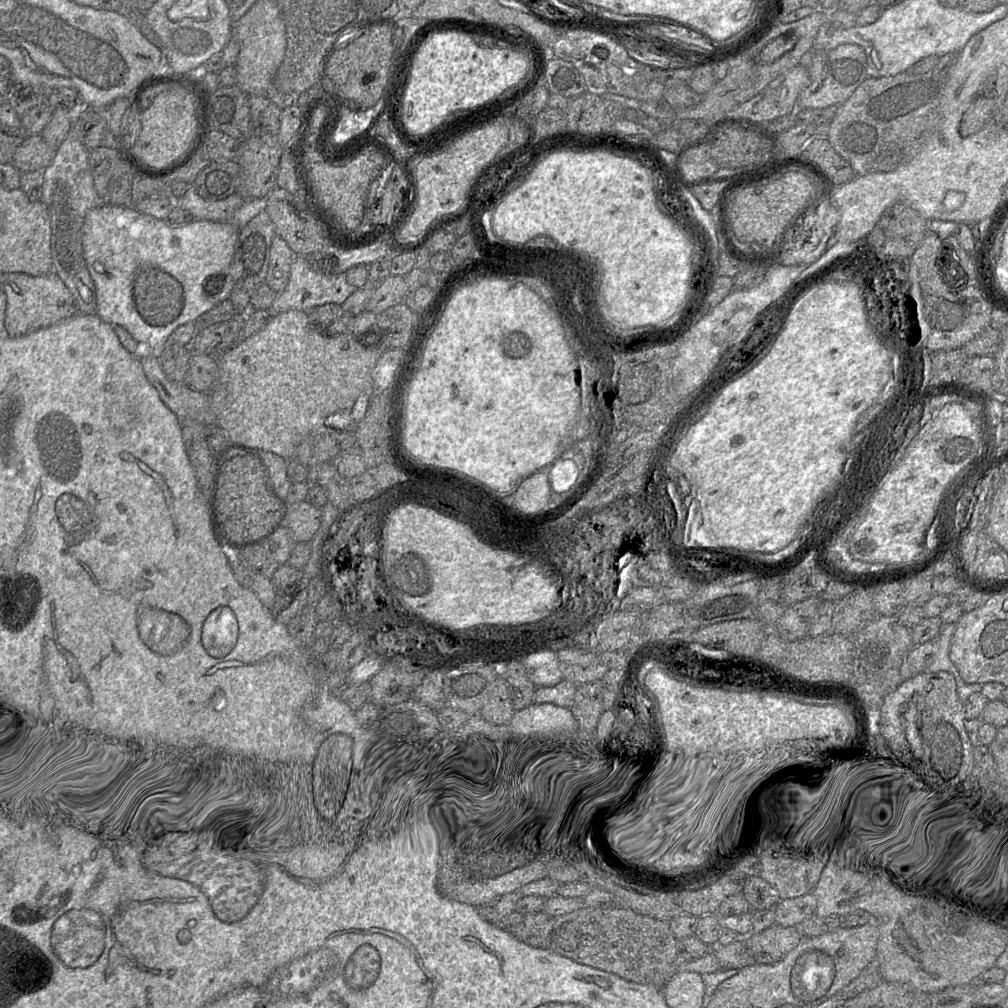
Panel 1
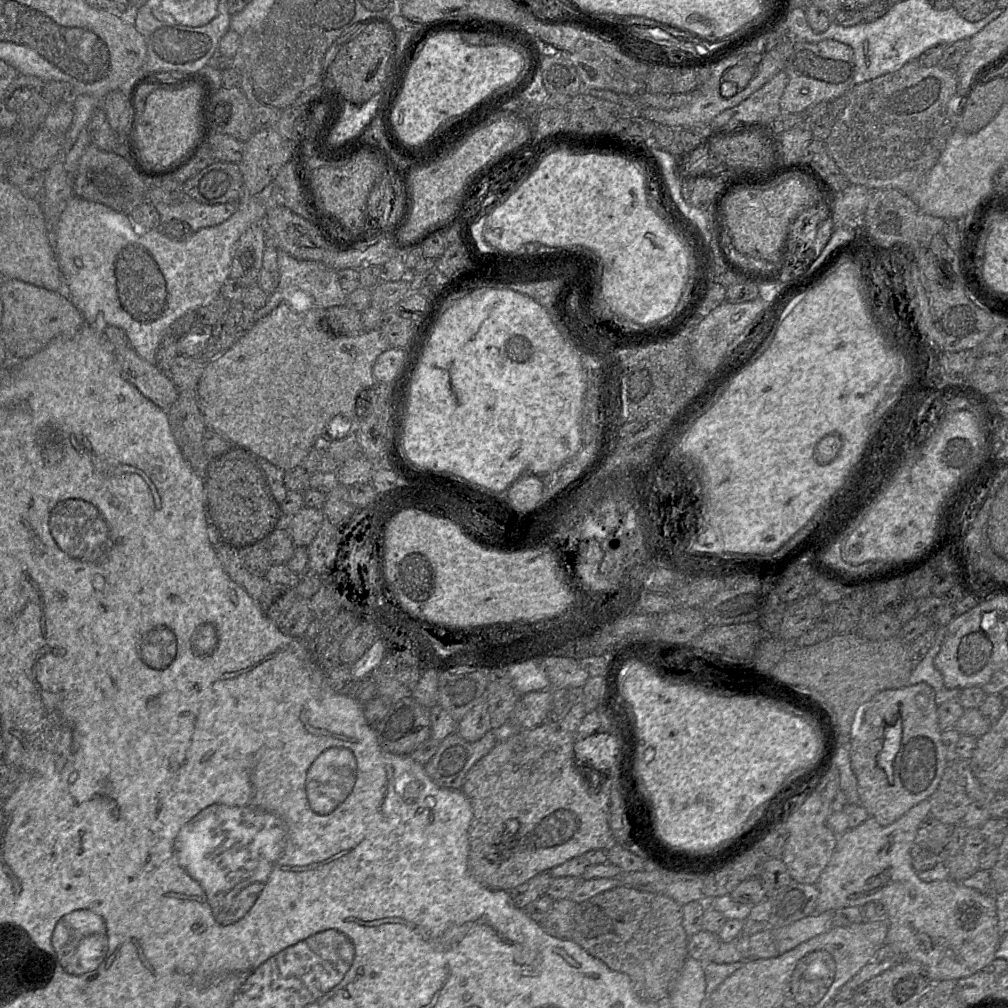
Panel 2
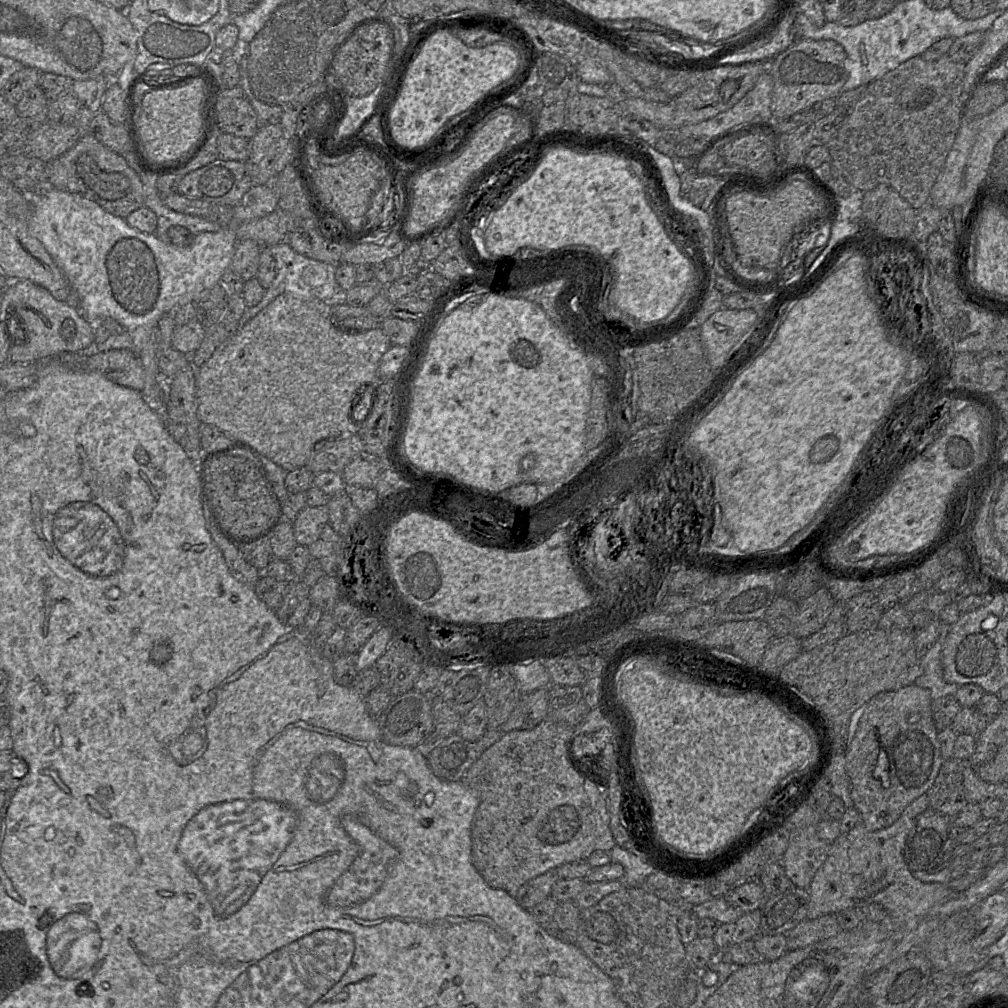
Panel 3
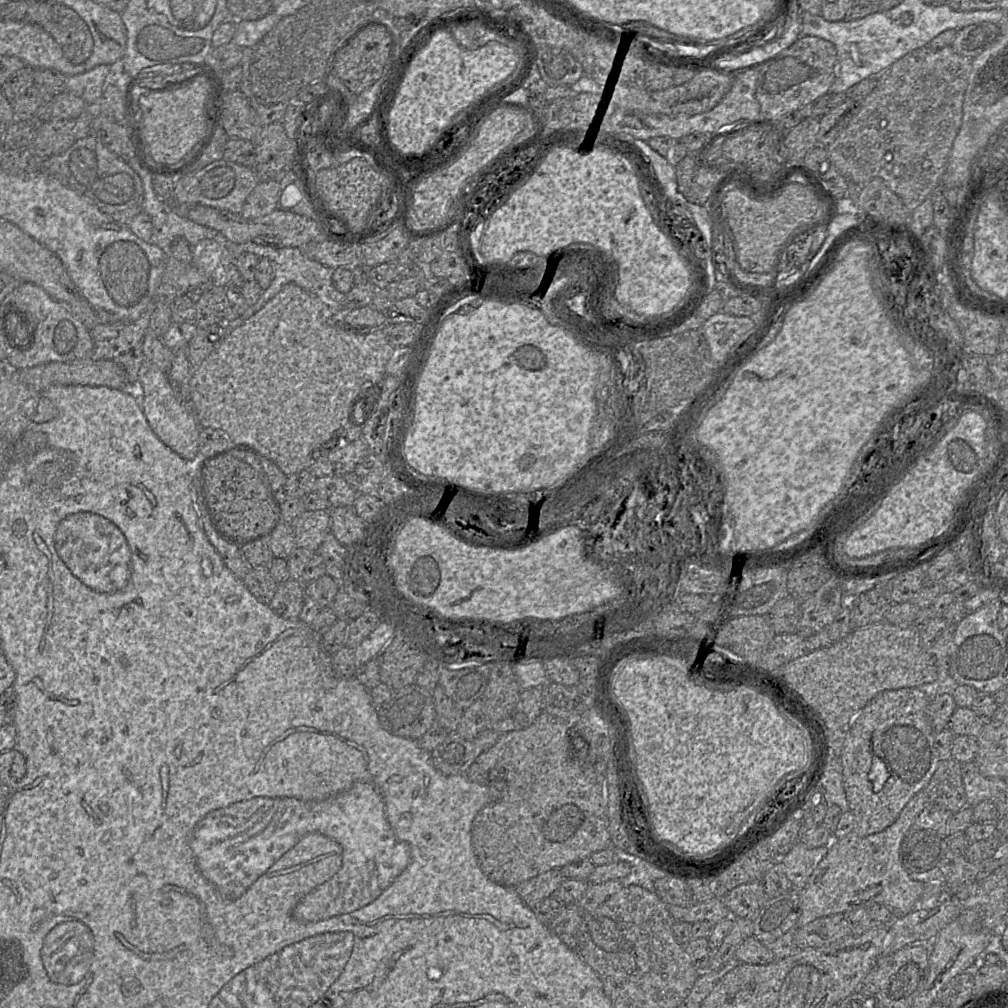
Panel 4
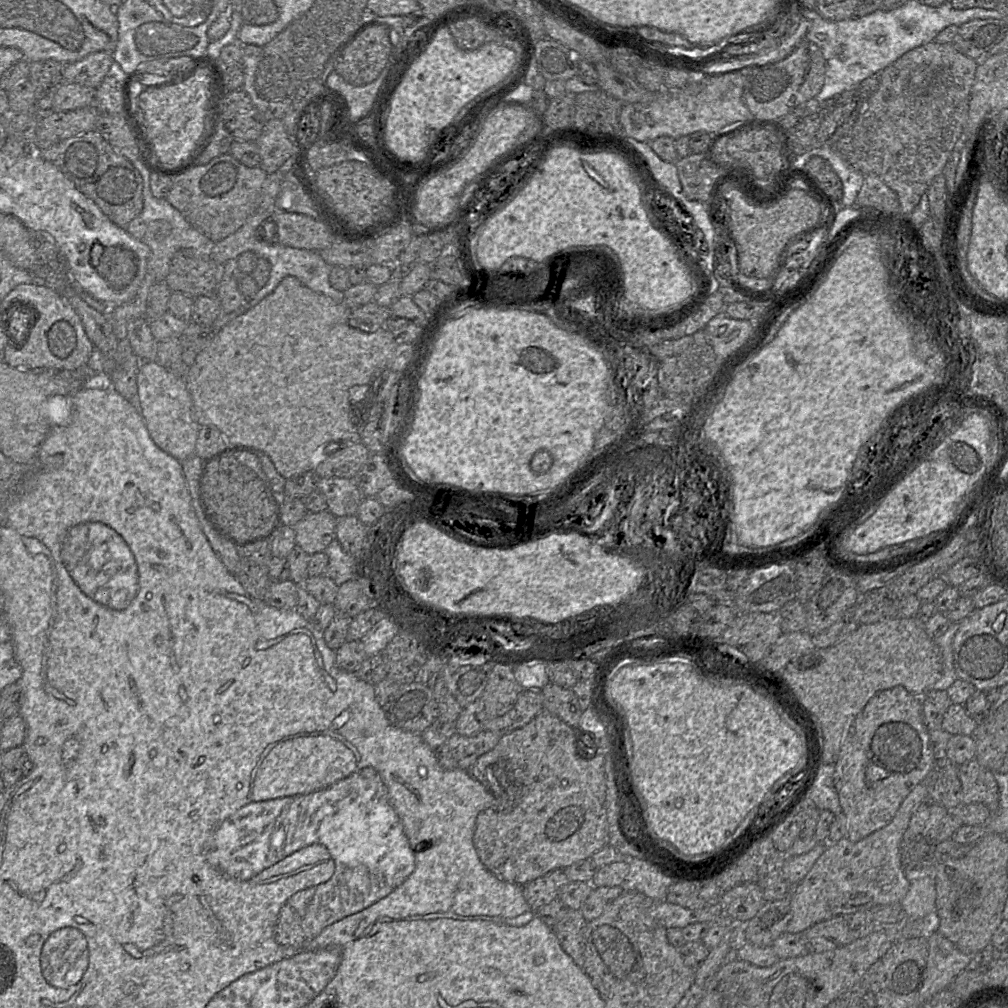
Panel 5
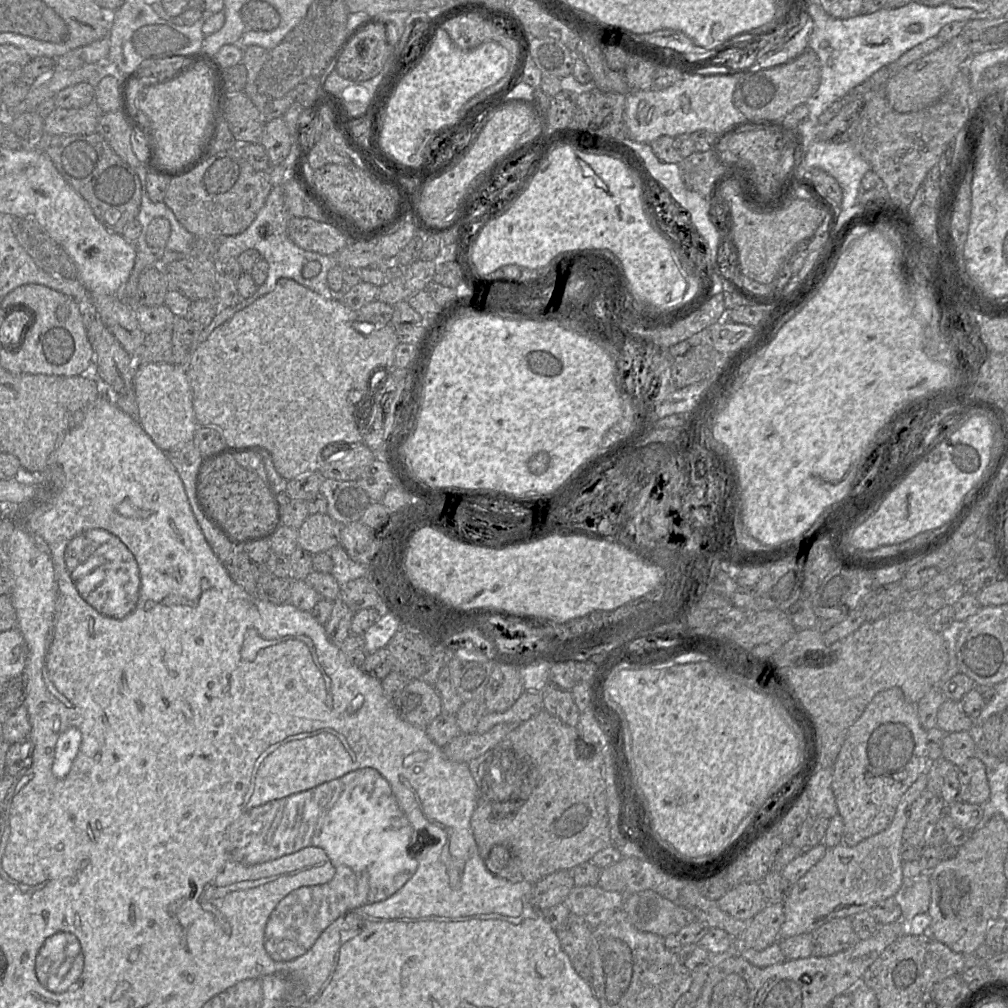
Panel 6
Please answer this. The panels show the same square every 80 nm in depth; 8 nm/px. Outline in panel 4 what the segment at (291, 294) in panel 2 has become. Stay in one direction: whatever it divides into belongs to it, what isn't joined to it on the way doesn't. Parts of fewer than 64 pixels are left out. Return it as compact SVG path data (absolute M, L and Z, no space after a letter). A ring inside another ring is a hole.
M261 242L226 244L226 260L234 260L235 262L235 259L244 253L255 254L258 258L268 258L274 265L274 278L270 286L263 290L257 302L254 305L248 306L246 311L241 316L237 317L240 319L240 325L254 313L259 311L282 289L284 285L288 283L297 284L309 293L319 297L324 303L332 308L343 308L345 306L346 293L338 291L332 280L334 269L310 259L302 252L301 248L276 247L269 244L262 244Z

